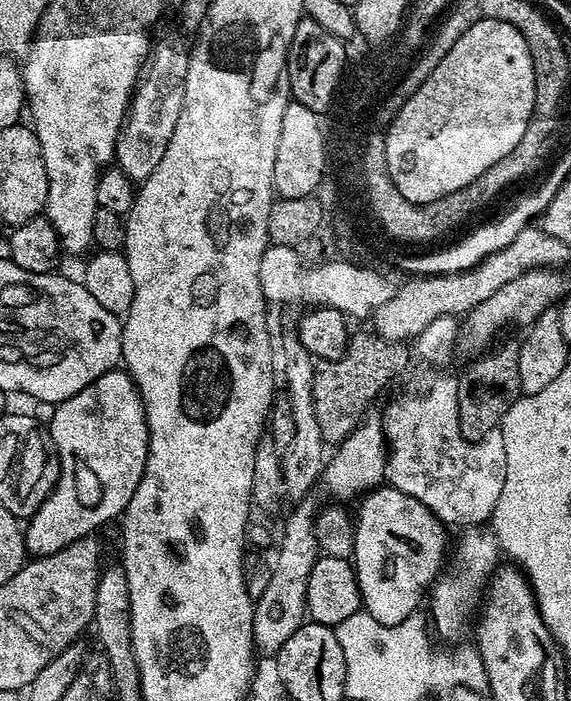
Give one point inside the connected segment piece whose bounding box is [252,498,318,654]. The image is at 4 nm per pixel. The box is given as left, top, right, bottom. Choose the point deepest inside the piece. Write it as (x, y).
(282, 609)

